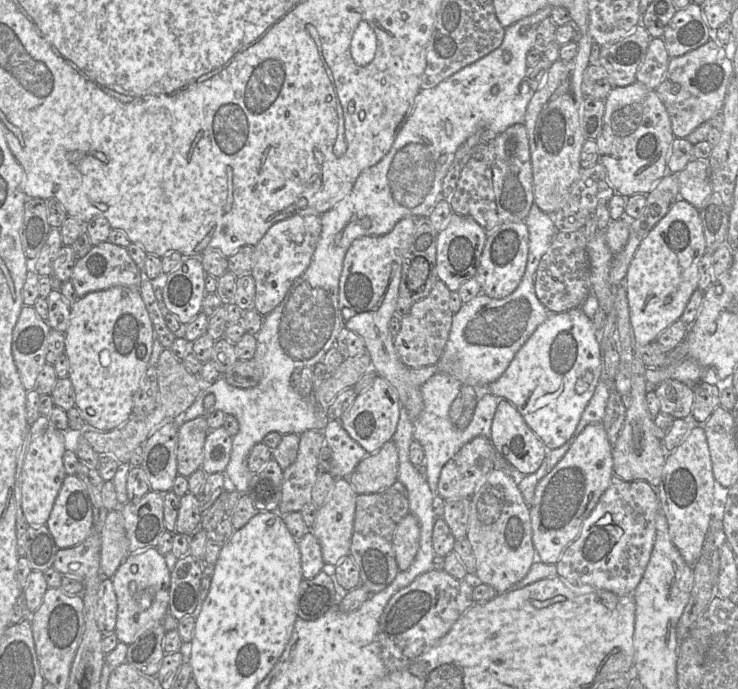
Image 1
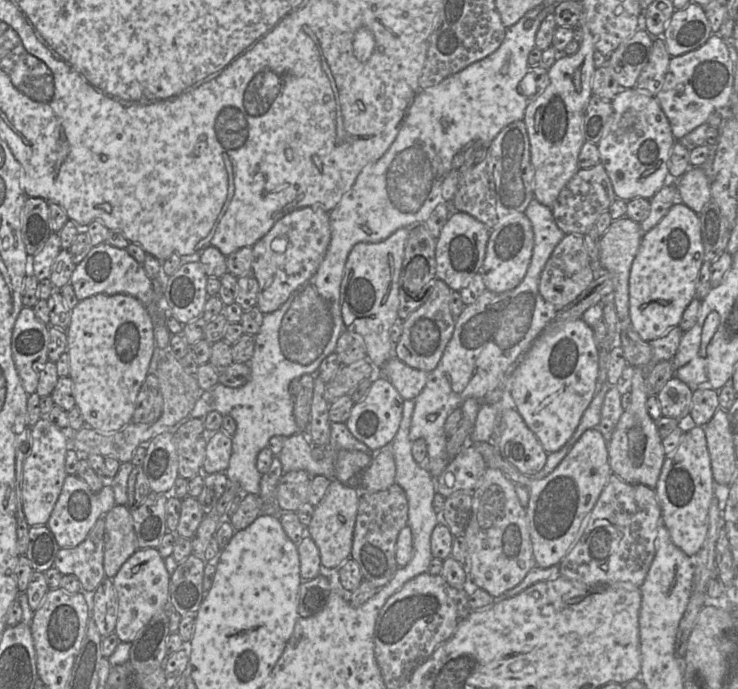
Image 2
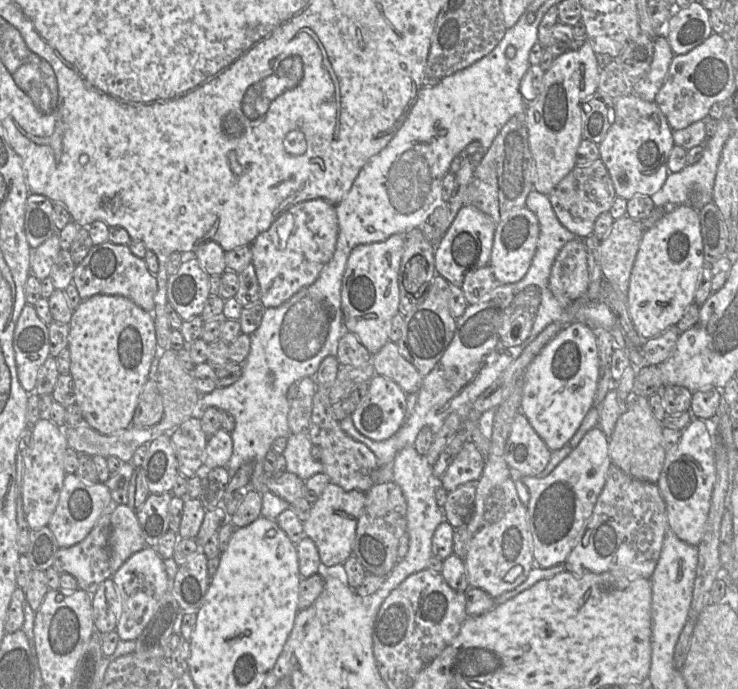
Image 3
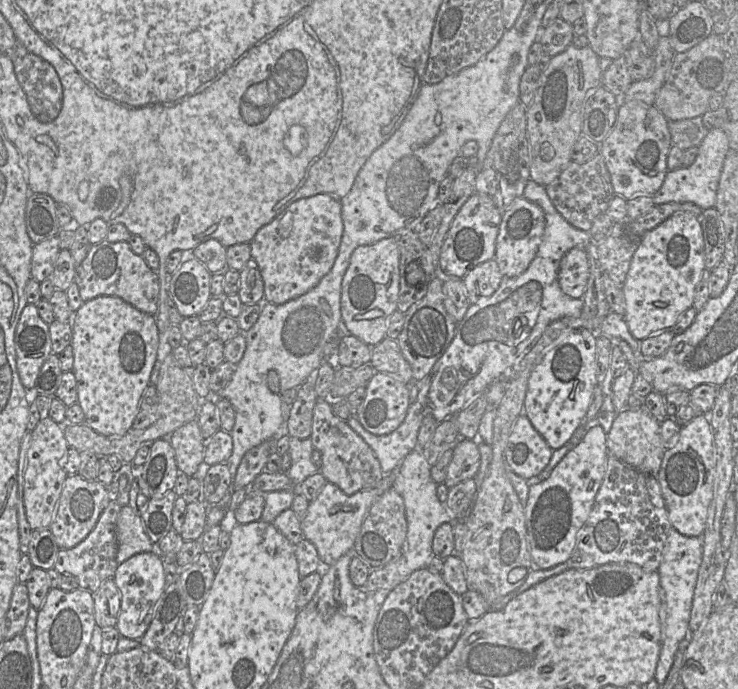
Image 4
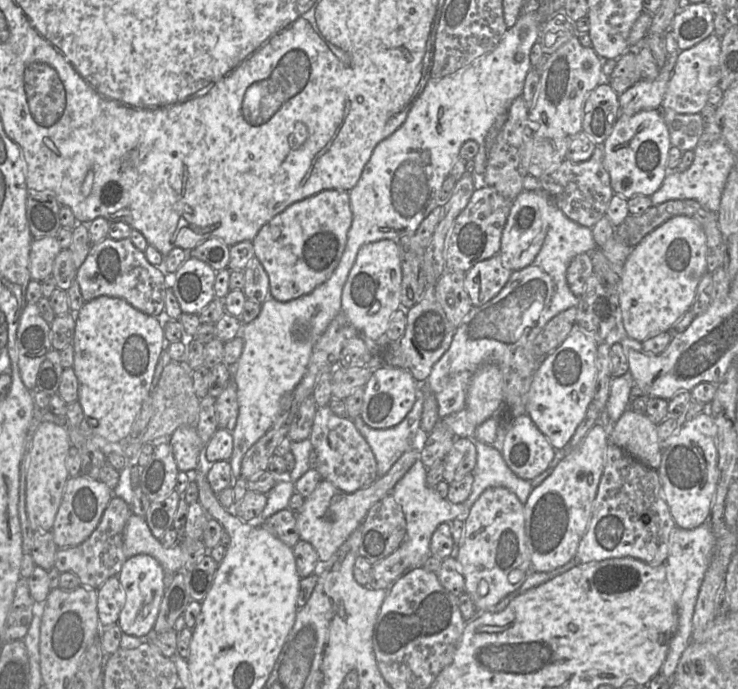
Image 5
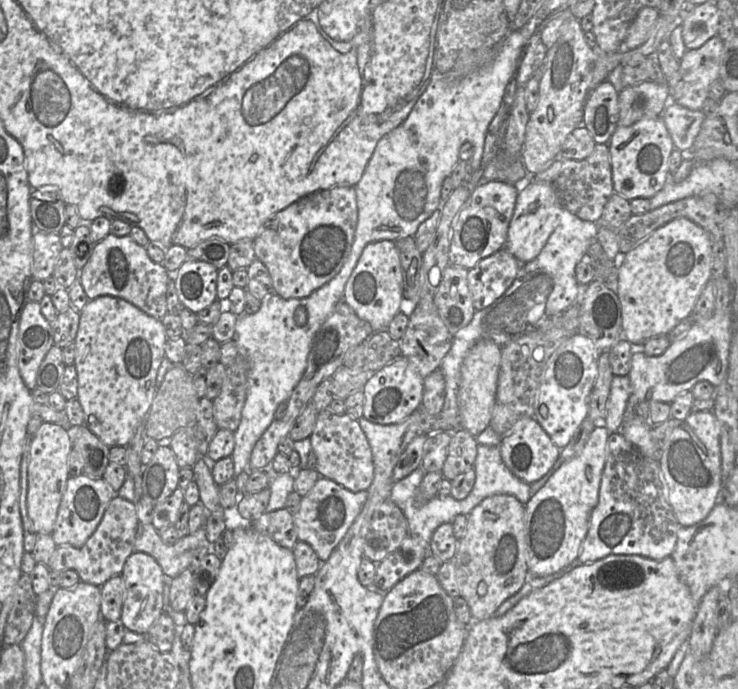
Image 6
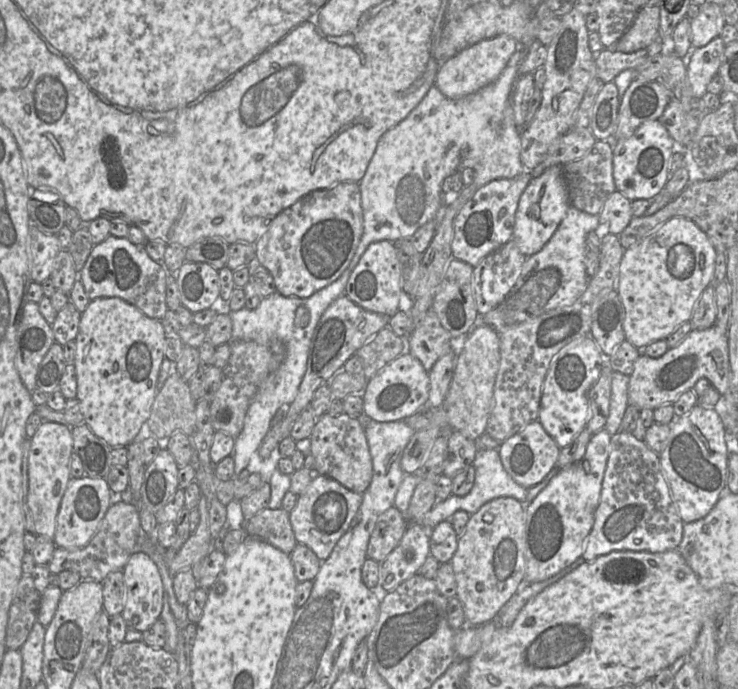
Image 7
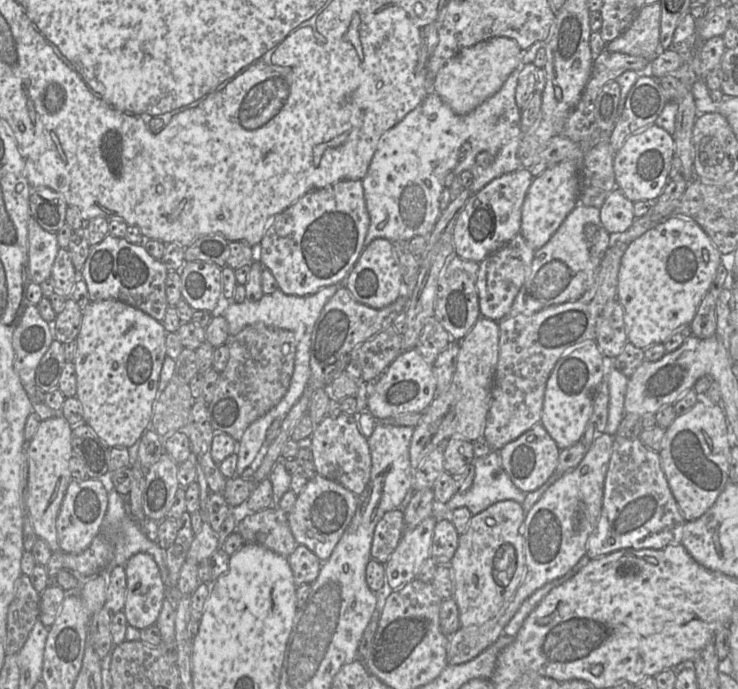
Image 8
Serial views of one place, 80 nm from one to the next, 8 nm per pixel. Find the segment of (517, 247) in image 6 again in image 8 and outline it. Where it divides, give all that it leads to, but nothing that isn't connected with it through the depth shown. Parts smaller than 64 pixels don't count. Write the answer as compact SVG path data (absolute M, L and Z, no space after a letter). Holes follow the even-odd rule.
M564 160L534 177L525 196L520 233L528 245L539 250L578 204L580 160Z

